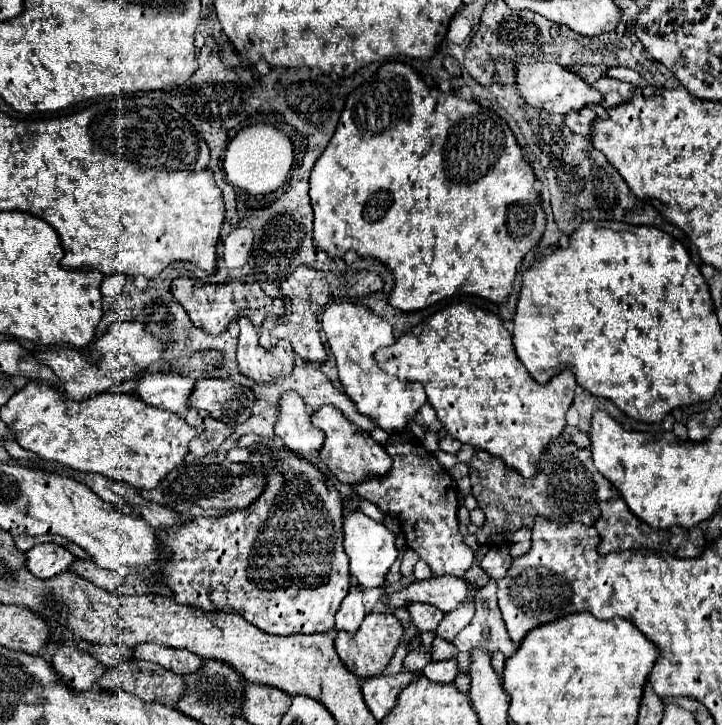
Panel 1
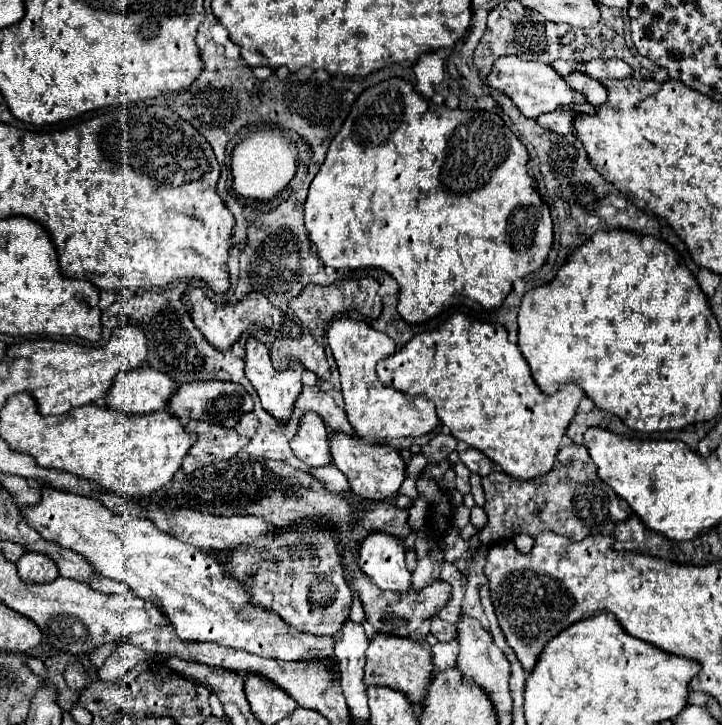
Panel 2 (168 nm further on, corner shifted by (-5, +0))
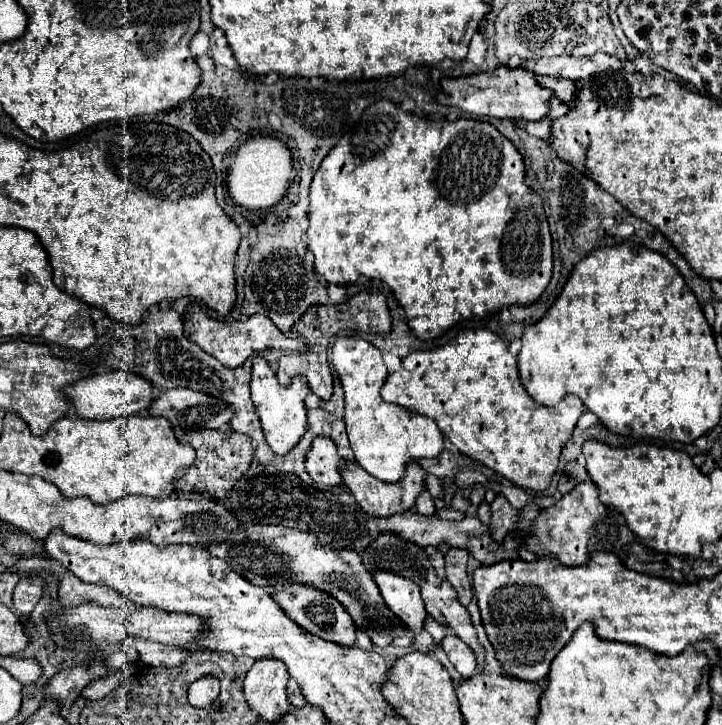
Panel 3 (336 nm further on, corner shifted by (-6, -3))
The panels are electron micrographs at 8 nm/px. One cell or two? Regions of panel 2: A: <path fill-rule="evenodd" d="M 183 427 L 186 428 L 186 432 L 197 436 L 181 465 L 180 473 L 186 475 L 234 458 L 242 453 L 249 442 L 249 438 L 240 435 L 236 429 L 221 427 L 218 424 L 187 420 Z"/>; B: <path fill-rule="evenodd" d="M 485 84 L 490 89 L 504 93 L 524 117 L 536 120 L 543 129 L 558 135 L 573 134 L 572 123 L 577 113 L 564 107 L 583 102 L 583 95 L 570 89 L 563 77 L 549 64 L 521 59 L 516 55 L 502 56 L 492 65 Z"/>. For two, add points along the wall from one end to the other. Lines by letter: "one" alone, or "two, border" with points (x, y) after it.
A: one
B: two, border (563, 107), (542, 113), (534, 119)

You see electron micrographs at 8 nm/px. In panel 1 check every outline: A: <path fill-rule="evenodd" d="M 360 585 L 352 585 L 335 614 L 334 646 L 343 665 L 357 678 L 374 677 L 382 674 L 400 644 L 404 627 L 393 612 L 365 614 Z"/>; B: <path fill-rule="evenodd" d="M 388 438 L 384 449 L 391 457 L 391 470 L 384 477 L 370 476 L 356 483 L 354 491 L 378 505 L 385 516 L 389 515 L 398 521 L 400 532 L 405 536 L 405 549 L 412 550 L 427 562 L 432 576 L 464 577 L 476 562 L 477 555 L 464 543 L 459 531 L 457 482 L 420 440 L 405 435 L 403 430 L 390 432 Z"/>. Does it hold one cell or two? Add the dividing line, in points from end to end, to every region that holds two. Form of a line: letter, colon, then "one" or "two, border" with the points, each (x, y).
A: two, border (365, 614), (356, 630), (350, 632), (337, 629), (335, 631)
B: one

